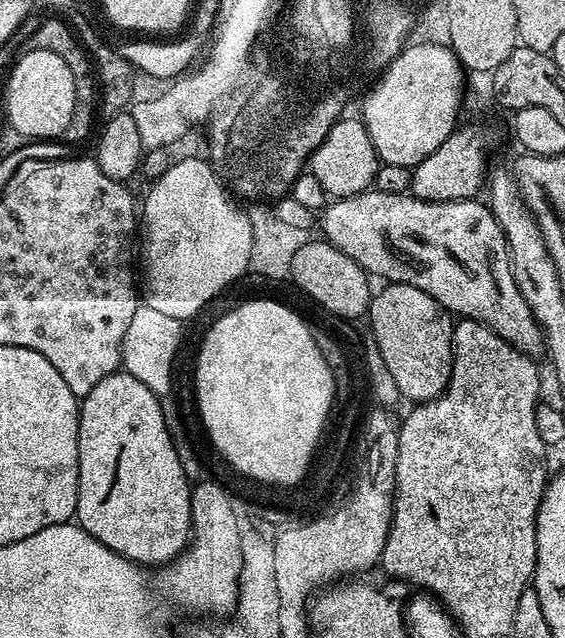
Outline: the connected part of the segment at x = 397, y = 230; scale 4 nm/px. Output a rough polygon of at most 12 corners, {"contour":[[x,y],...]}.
{"contour":[[368,190],[322,239],[532,358],[543,329],[478,199]]}

